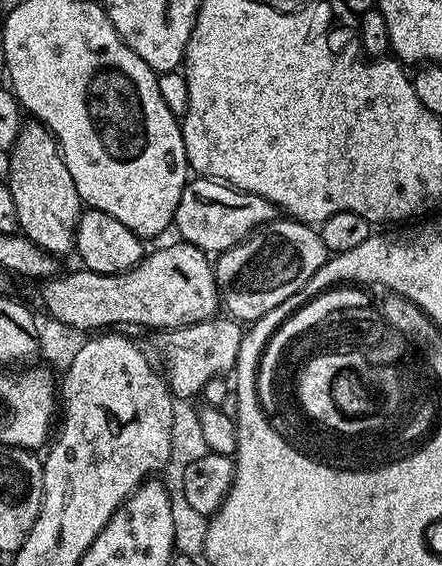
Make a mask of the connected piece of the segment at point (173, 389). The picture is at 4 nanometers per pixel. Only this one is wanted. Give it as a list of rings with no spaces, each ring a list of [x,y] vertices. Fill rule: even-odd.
[[[215,316],[175,330],[161,331],[157,335],[158,350],[162,353],[161,369],[170,393],[175,398],[193,399],[201,395],[208,380],[229,375],[236,364],[236,356],[240,356],[243,333],[243,323],[229,316]]]

